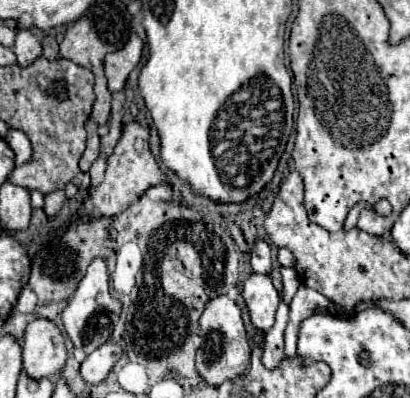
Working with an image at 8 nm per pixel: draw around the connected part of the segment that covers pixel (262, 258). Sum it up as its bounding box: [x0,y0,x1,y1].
[250,239,272,273]

